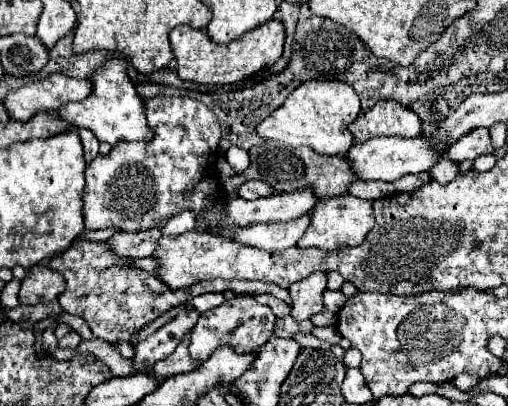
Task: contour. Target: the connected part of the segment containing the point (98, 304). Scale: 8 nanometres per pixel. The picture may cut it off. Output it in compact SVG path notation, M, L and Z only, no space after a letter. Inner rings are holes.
M79 239L65 253L51 259L49 267L59 271L67 283L67 289L59 297L63 311L83 317L87 325L91 327L91 331L99 339L107 339L109 343L115 343L117 339L129 341L135 331L139 331L143 325L151 323L153 319L157 319L171 307L189 303L195 295L209 293L209 291L223 293L225 289L231 289L235 293L251 293L251 295L271 293L291 303L289 293L285 289L281 289L275 283L259 283L259 281L229 281L227 283L227 281L217 279L217 281L203 281L203 283L191 285L187 291L171 291L171 287L167 287L159 277L143 269L135 269L129 261L121 263L121 259L115 257L111 247L107 247L107 241Z

